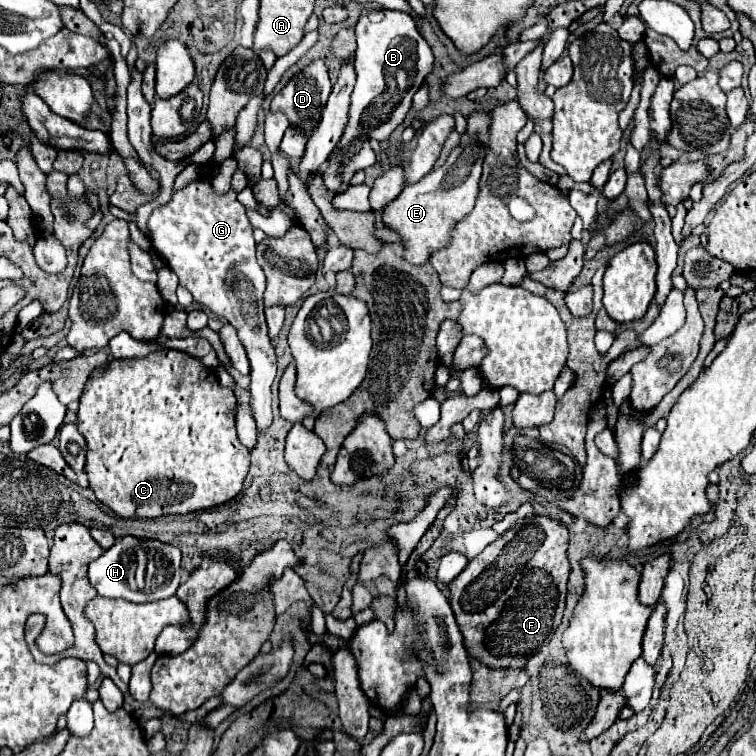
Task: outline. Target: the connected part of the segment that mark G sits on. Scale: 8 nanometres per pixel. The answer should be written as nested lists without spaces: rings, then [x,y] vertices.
[[[197,180],[183,190],[177,190],[167,206],[151,214],[149,230],[153,248],[179,276],[179,284],[193,294],[193,300],[201,308],[211,310],[235,326],[239,340],[247,350],[251,368],[249,392],[253,420],[259,434],[267,432],[273,422],[271,384],[277,368],[263,314],[265,274],[255,258],[253,226],[249,224],[245,206],[237,200],[233,190],[229,190],[225,196],[217,196],[207,180]]]

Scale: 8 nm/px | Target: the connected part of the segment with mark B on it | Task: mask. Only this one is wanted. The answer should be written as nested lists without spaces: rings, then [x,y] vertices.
[[[363,8],[355,26],[355,34],[357,84],[351,94],[349,122],[339,144],[331,152],[331,158],[323,164],[323,180],[331,192],[347,190],[349,180],[357,170],[375,164],[375,152],[369,146],[369,138],[377,142],[389,138],[389,134],[403,122],[411,108],[413,94],[433,68],[431,48],[417,32],[415,22],[407,12]]]

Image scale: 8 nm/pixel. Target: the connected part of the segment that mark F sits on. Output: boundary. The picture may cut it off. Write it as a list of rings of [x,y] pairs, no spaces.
[[[535,516],[533,520],[517,524],[515,530],[503,532],[449,584],[449,602],[463,632],[465,646],[469,654],[475,656],[483,666],[507,668],[519,664],[551,640],[555,628],[561,624],[561,616],[565,610],[569,576],[567,546],[569,530],[563,524],[547,516]]]

